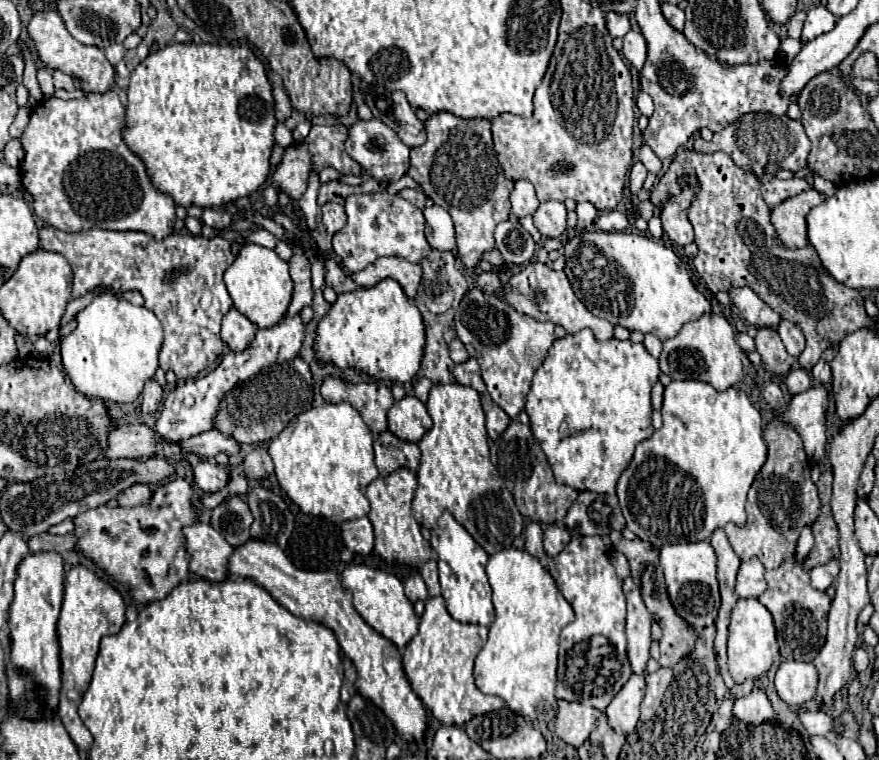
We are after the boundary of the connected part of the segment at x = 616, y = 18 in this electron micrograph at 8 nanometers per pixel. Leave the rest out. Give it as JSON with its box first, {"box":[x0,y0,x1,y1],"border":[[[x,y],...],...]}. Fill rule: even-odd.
{"box":[605,12,631,38],"border":[[[607,12],[605,14],[605,22],[607,22],[607,30],[613,38],[623,38],[629,30],[631,30],[631,24],[629,24],[629,16],[625,14],[615,14],[615,12]]]}

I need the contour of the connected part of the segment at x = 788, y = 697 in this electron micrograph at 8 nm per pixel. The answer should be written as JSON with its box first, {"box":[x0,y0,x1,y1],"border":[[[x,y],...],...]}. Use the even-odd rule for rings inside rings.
{"box":[775,660,817,706],"border":[[[787,660],[775,674],[775,690],[789,706],[801,706],[815,696],[817,668],[809,662]]]}

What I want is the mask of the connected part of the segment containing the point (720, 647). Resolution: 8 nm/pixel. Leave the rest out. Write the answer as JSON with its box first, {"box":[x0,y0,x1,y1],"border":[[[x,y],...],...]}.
{"box":[709,528,741,688],"border":[[[719,528],[713,532],[713,536],[709,538],[711,546],[715,548],[717,554],[717,578],[719,578],[719,588],[721,588],[721,608],[719,608],[719,616],[717,616],[717,636],[715,636],[715,652],[717,652],[717,664],[721,670],[721,676],[727,684],[727,688],[733,688],[733,678],[727,672],[727,634],[729,634],[729,616],[731,610],[737,602],[735,596],[735,576],[739,570],[741,560],[737,558],[737,554],[733,552],[733,548],[729,546],[727,534]]]}

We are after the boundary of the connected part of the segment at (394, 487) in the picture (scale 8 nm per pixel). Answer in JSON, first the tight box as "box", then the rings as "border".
{"box":[367,468,431,568],"border":[[[405,468],[393,472],[387,478],[377,478],[367,486],[367,500],[371,502],[371,512],[367,518],[375,530],[375,552],[387,562],[399,562],[413,568],[421,568],[431,558],[431,546],[423,540],[421,528],[413,518],[411,500],[417,490],[417,476]]]}

